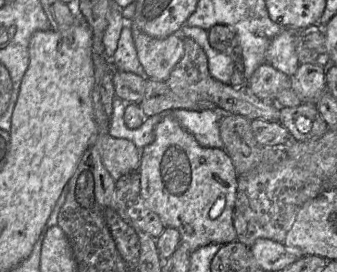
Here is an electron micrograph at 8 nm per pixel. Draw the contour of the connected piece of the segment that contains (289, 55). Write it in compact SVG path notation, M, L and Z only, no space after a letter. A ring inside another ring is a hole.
M283 29L271 40L266 51L266 62L289 77L297 72L300 65L295 47L295 32Z

